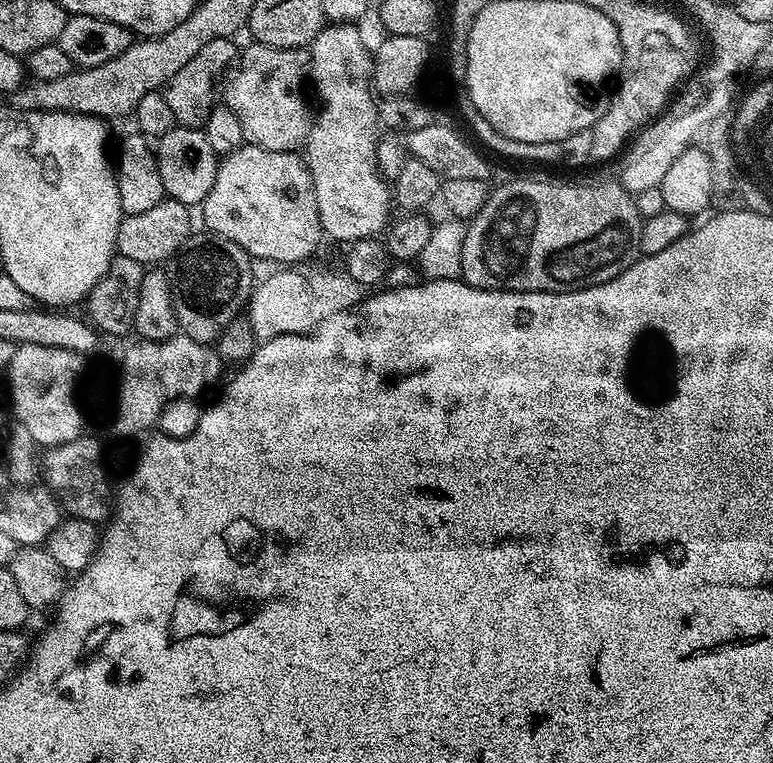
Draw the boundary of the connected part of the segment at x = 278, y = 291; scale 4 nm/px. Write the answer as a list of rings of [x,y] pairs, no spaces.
[[[343,268],[322,270],[314,281],[298,270],[276,270],[276,273],[253,287],[246,305],[246,317],[257,341],[272,340],[290,333],[305,335],[330,314],[345,312],[366,298],[367,287],[355,281]]]

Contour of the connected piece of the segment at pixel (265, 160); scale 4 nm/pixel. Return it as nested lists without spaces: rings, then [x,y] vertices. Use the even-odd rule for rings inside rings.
[[[245,143],[234,154],[223,157],[217,163],[214,186],[206,194],[202,205],[204,224],[209,233],[234,242],[249,257],[273,260],[276,266],[300,266],[316,252],[322,241],[320,215],[314,194],[314,182],[303,155],[296,152],[275,152]]]

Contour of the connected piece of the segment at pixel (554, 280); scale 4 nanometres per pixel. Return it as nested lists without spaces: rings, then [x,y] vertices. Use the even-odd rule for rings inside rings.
[[[512,180],[501,188],[493,187],[482,210],[467,225],[460,271],[464,283],[495,292],[573,292],[614,278],[638,259],[642,217],[633,193],[612,180],[605,184]]]

